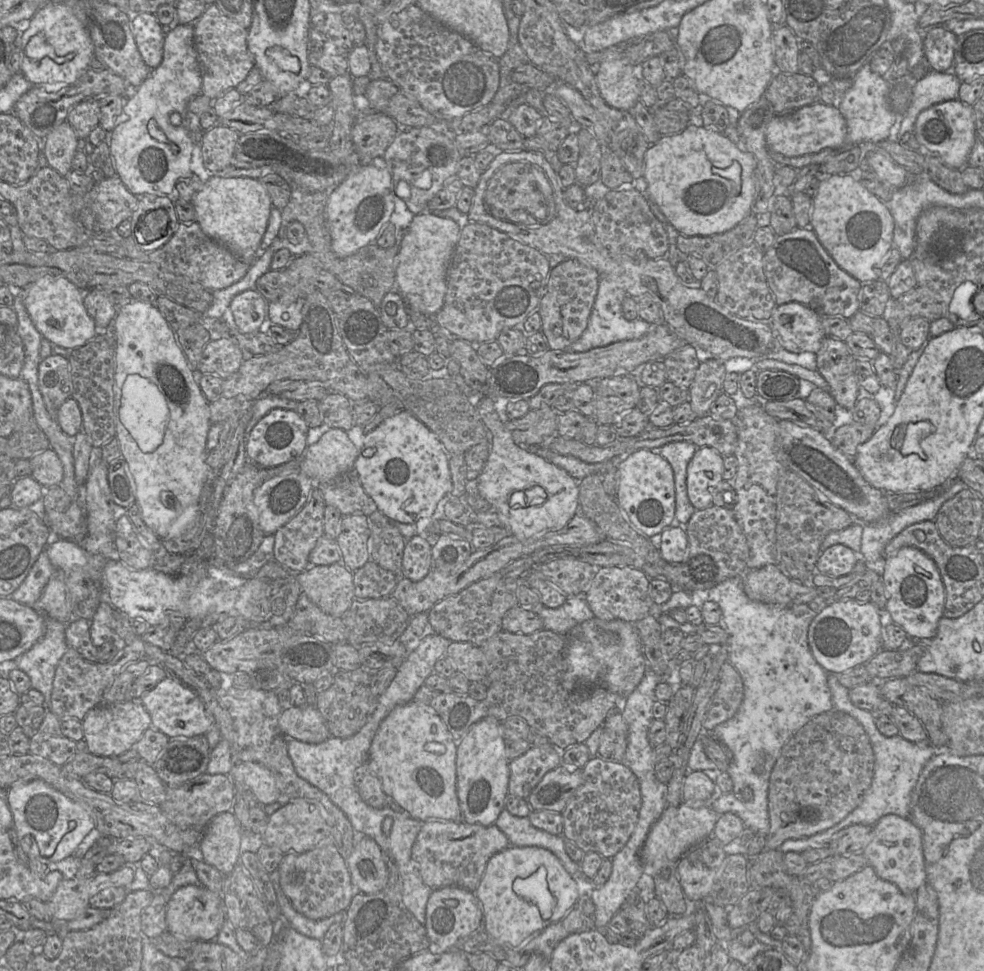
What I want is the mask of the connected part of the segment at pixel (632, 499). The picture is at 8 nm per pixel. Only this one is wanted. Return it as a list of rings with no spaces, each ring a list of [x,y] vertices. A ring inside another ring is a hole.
[[[639,449],[625,456],[617,465],[616,500],[634,527],[648,538],[671,527],[675,518],[675,486],[670,464],[649,449]]]

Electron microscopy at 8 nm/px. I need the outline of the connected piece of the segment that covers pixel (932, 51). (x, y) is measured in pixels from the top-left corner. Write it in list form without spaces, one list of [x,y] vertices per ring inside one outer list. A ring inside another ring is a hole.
[[[943,25],[924,33],[924,56],[934,71],[947,71],[954,61],[957,35]]]

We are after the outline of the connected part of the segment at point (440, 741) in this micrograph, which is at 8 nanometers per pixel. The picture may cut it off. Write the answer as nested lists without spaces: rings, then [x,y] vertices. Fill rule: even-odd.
[[[412,700],[406,704],[396,706],[381,722],[372,740],[367,763],[370,770],[381,780],[383,791],[388,796],[388,798],[406,810],[411,817],[422,822],[428,820],[429,818],[461,821],[462,813],[457,795],[457,745],[458,743],[454,740],[447,726],[437,713],[429,706]]]

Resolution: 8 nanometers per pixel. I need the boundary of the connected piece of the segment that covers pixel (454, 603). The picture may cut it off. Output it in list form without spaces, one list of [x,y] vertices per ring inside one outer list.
[[[501,574],[473,583],[463,591],[436,603],[428,612],[429,630],[451,642],[467,642],[481,647],[502,630],[502,620],[508,610],[519,605],[518,580],[506,580]]]

